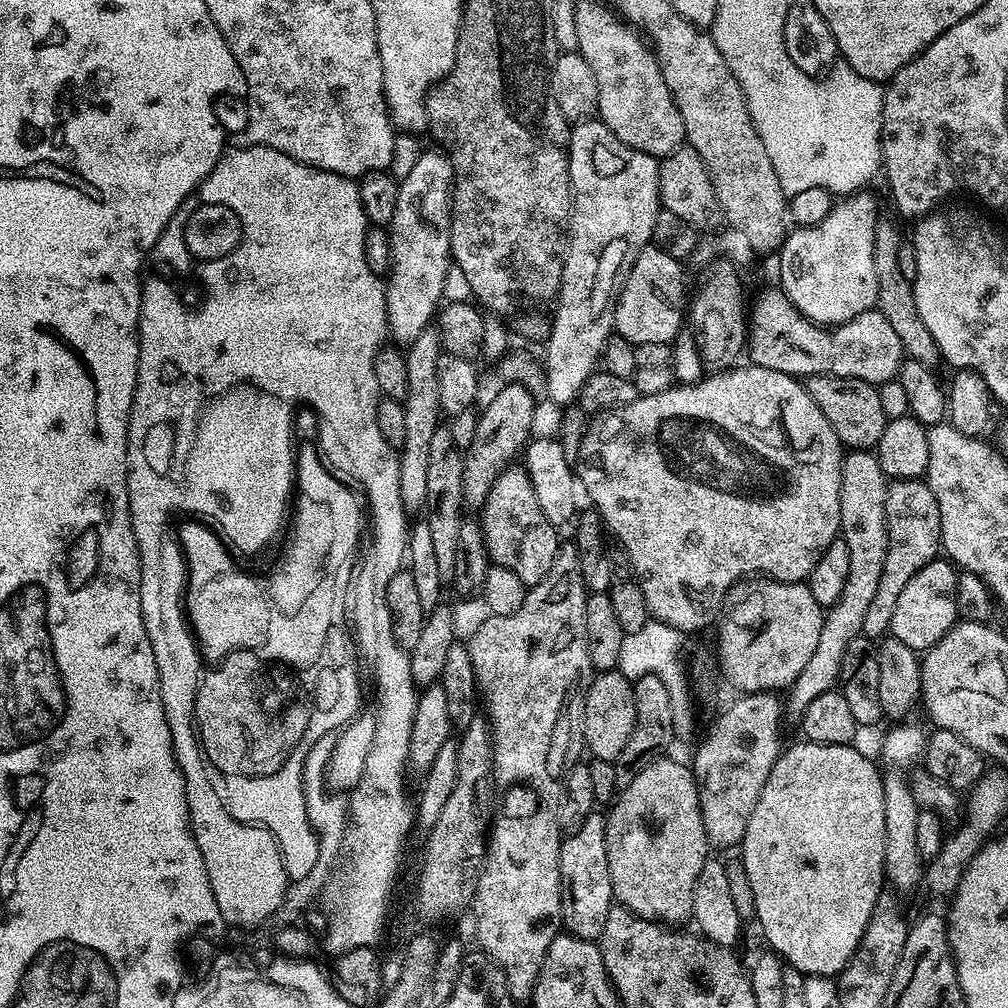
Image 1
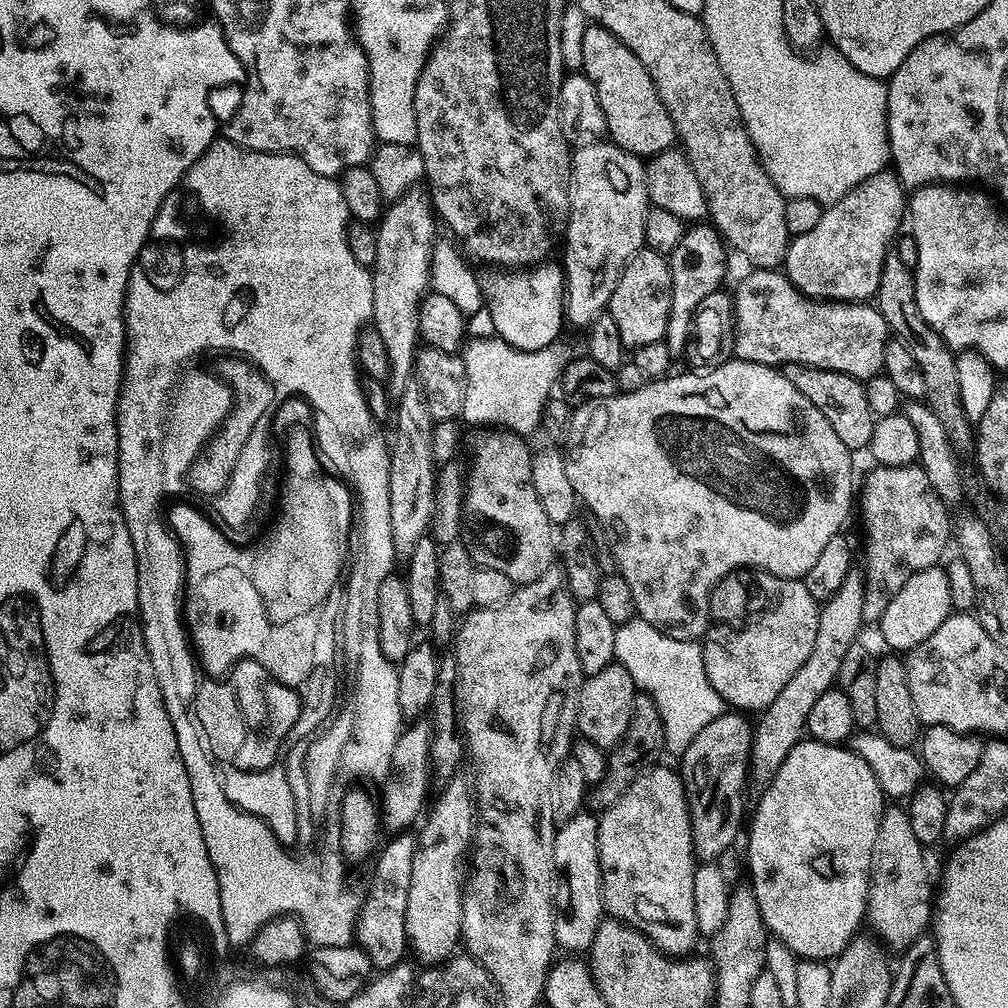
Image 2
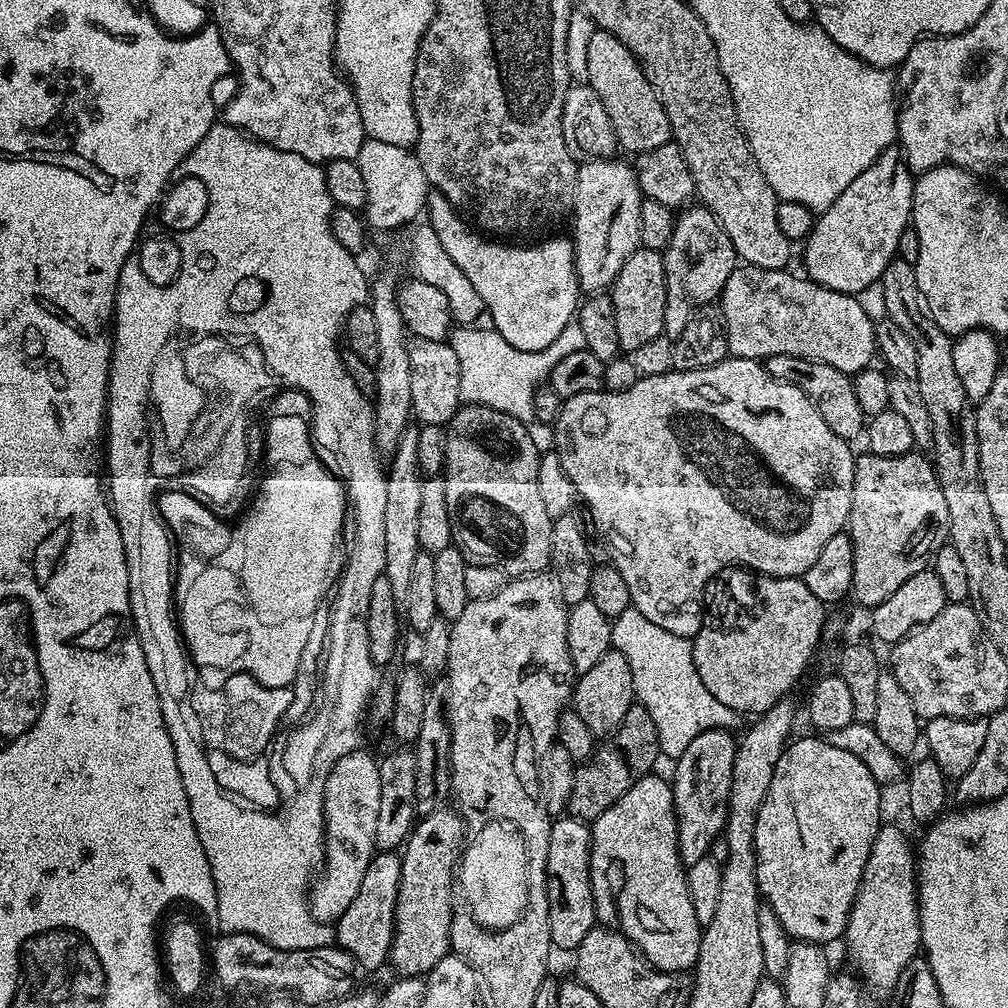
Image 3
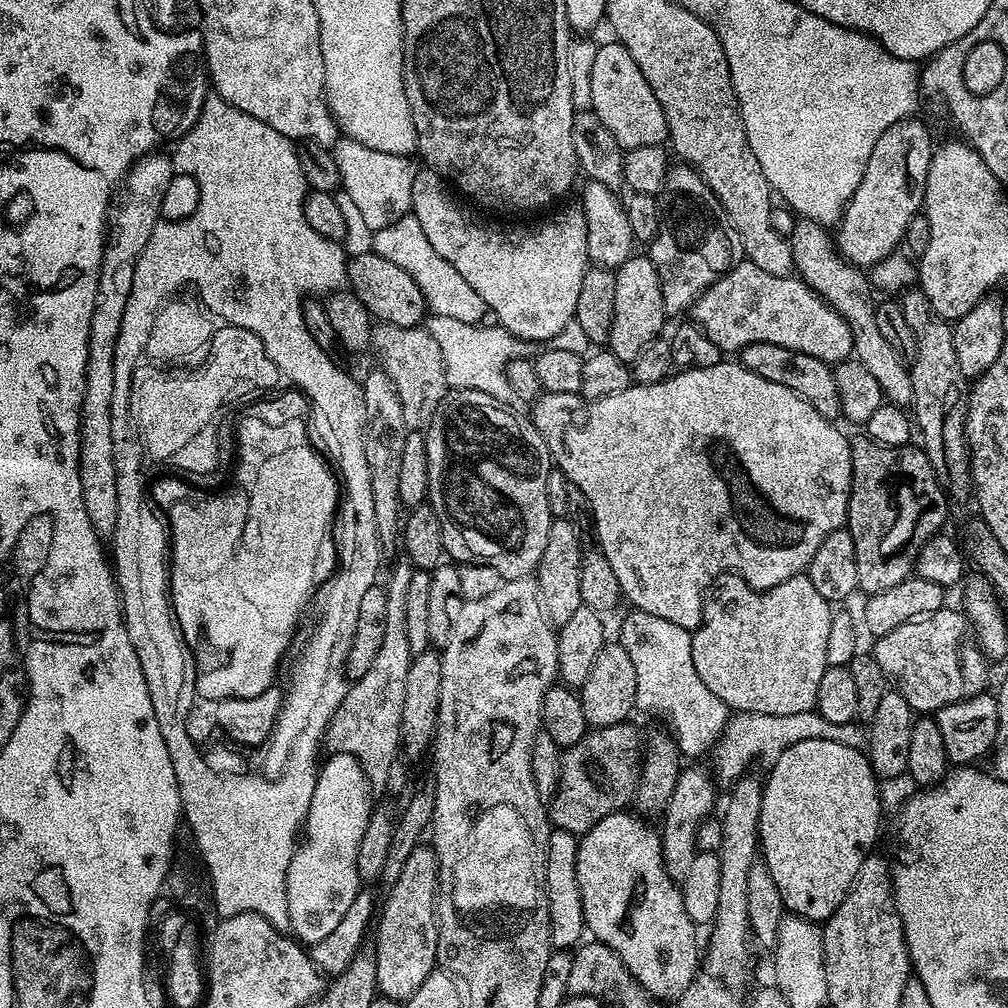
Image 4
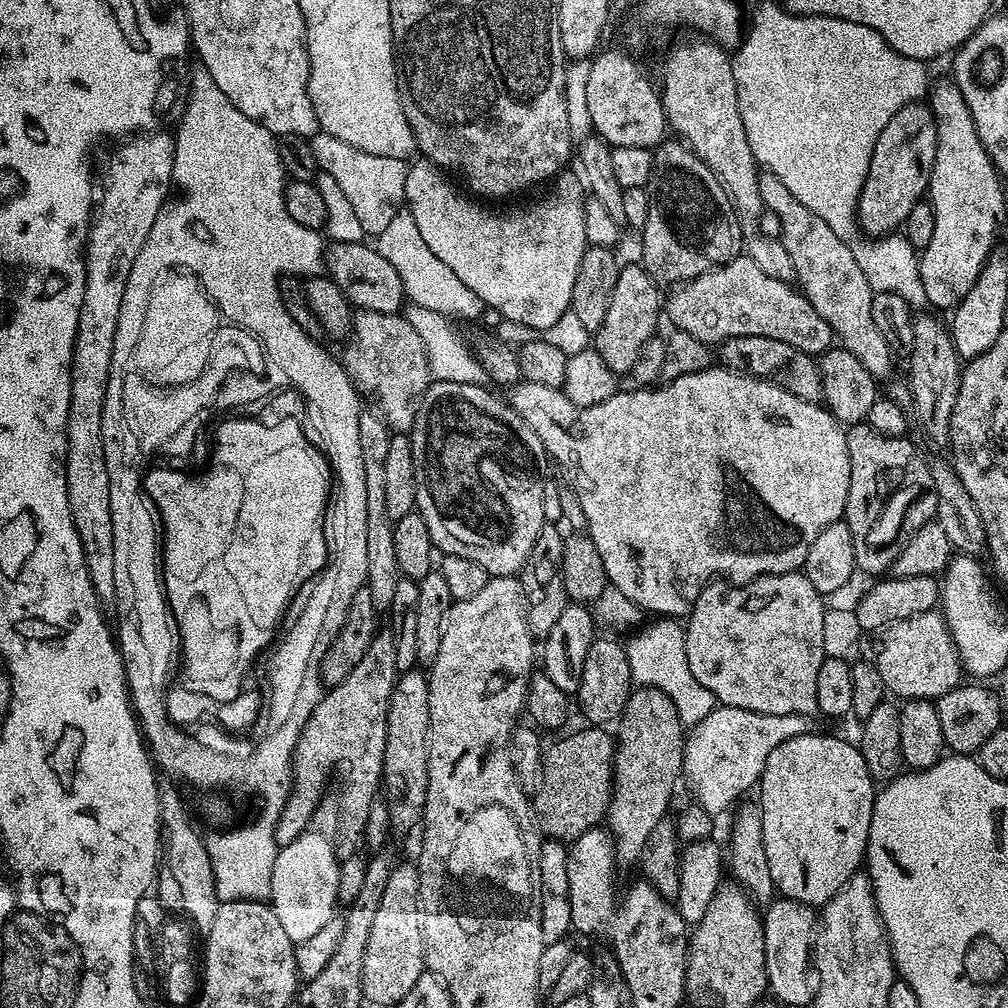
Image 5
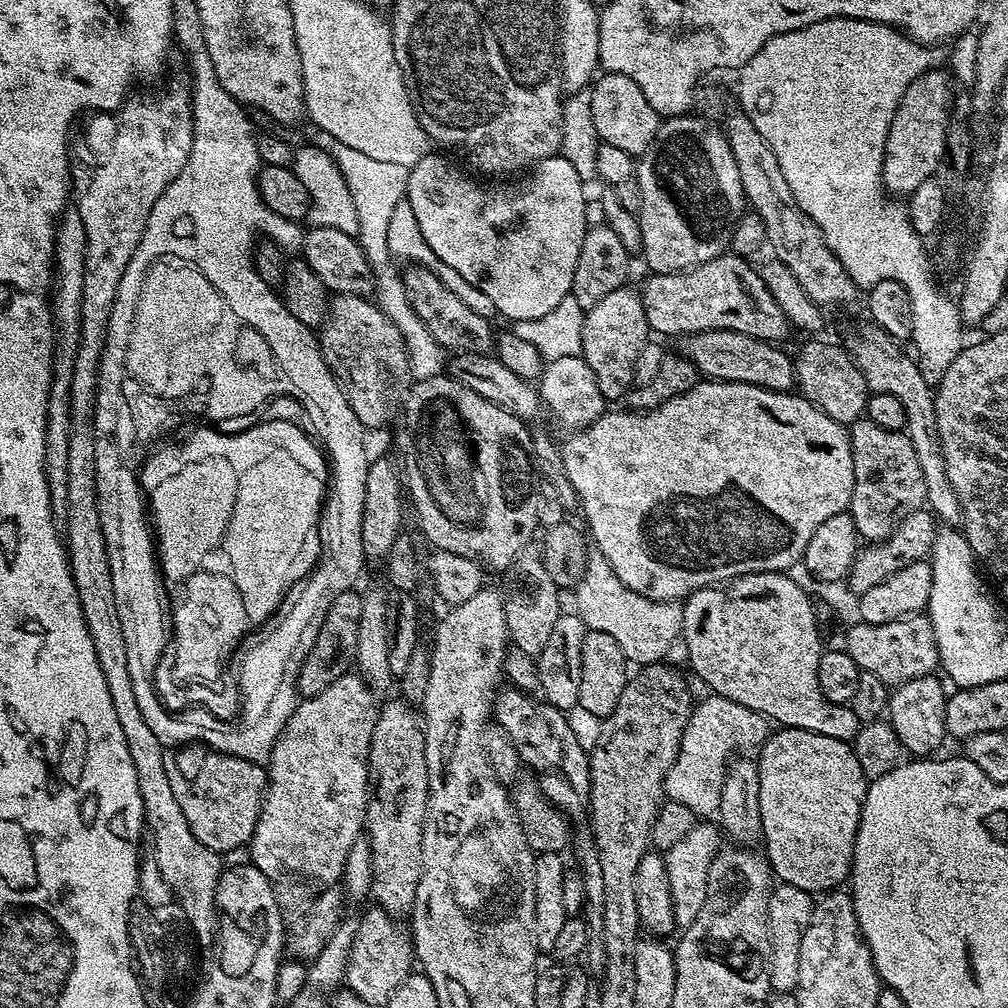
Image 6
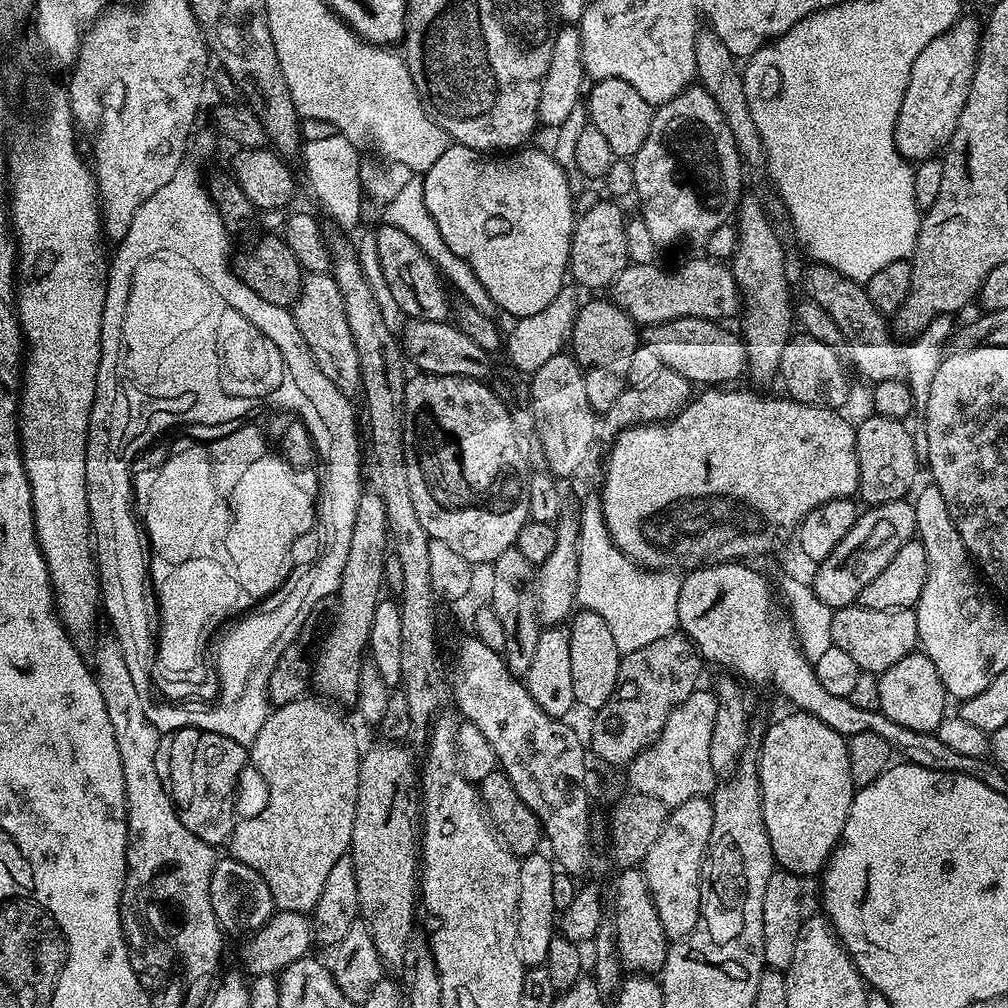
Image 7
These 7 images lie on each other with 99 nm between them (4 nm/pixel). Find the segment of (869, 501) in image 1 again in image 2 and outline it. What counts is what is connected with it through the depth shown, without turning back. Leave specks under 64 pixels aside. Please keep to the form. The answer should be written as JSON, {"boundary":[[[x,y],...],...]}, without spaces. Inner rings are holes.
{"boundary":[[[853,566],[846,574],[842,586],[829,600],[820,604],[820,617],[818,618],[818,634],[814,638],[814,647],[806,657],[806,662],[782,686],[778,698],[770,702],[768,708],[759,713],[752,735],[752,763],[750,776],[760,786],[767,786],[778,774],[782,762],[786,762],[786,754],[794,750],[794,746],[805,739],[810,710],[822,694],[826,694],[839,681],[842,658],[846,658],[846,650],[857,643],[860,628],[865,627],[862,618],[862,602],[864,601],[864,573],[859,567]]]}

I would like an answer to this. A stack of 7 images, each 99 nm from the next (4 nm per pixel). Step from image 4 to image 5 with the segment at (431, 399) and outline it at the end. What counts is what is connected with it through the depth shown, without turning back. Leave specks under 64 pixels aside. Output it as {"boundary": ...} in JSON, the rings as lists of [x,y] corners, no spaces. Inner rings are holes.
{"boundary":[[[357,311],[346,347],[342,363],[353,389],[376,399],[375,407],[393,433],[411,433],[420,399],[430,383],[428,351],[422,338],[418,338],[418,330],[414,330],[414,326],[400,314]]]}

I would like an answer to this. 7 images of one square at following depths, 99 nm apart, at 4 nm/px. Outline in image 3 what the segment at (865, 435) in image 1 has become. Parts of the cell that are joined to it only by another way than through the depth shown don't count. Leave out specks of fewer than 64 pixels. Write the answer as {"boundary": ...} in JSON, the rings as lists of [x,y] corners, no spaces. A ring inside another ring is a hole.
{"boundary":[[[794,354],[770,356],[763,361],[763,365],[770,378],[798,386],[798,390],[802,390],[802,394],[806,394],[810,402],[814,402],[818,414],[826,418],[826,426],[830,426],[830,430],[834,430],[838,438],[849,442],[855,442],[859,436],[861,439],[866,428],[866,417],[862,406],[858,406],[858,394],[854,394],[852,376],[849,373],[834,370],[834,366],[826,362],[814,362],[810,358],[794,358]]]}

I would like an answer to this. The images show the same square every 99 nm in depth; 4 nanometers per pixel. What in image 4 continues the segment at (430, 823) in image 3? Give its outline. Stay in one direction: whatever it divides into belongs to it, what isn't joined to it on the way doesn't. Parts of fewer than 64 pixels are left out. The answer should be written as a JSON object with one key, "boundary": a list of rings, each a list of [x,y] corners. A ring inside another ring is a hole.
{"boundary":[[[418,846],[410,854],[410,858],[406,858],[406,866],[402,866],[402,874],[398,874],[398,878],[391,881],[388,892],[388,901],[383,901],[382,907],[378,912],[378,923],[374,928],[374,940],[376,936],[376,948],[374,947],[374,955],[376,957],[376,986],[379,995],[389,996],[397,1002],[406,1002],[414,994],[414,990],[418,990],[418,986],[422,986],[422,982],[426,982],[426,978],[432,973],[433,968],[437,967],[436,951],[438,950],[438,930],[436,929],[436,901],[438,899],[438,885],[440,882],[440,863],[436,857],[436,850],[431,846]]]}

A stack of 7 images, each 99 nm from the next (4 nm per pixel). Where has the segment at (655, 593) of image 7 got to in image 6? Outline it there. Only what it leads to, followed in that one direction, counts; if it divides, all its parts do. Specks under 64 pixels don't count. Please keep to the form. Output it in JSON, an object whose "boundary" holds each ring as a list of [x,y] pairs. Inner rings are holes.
{"boundary":[[[599,550],[589,553],[586,570],[576,584],[573,595],[574,611],[582,618],[585,629],[609,634],[621,647],[629,663],[638,666],[659,663],[667,657],[668,650],[683,633],[684,610],[681,603],[648,599],[630,590],[614,574]]]}

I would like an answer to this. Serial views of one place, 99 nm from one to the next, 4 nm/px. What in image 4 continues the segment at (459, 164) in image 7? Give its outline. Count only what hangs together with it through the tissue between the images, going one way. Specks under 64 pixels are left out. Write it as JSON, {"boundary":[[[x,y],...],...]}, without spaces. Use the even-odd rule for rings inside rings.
{"boundary":[[[424,166],[417,171],[412,191],[411,215],[418,218],[430,246],[466,278],[466,283],[482,298],[485,309],[497,316],[498,324],[521,342],[544,340],[551,342],[575,317],[582,278],[590,267],[586,222],[583,211],[564,212],[557,220],[536,224],[533,228],[495,228],[492,224],[479,224],[460,209],[461,201],[450,191],[431,168]]]}

